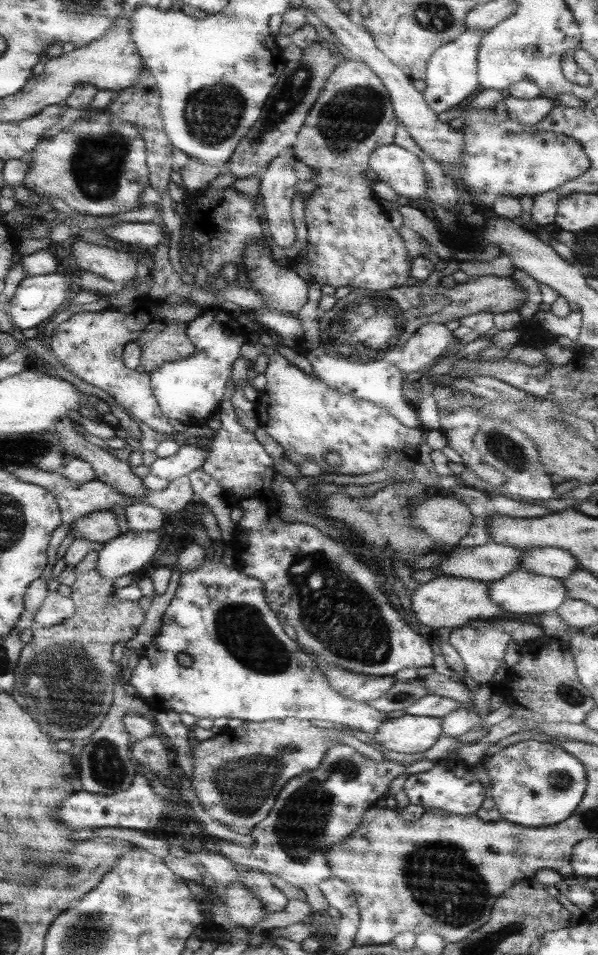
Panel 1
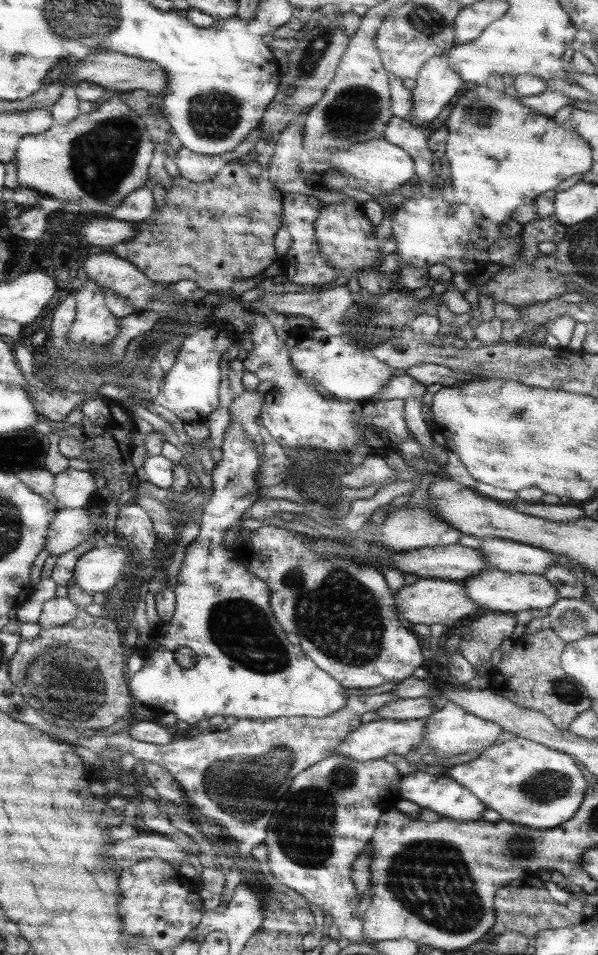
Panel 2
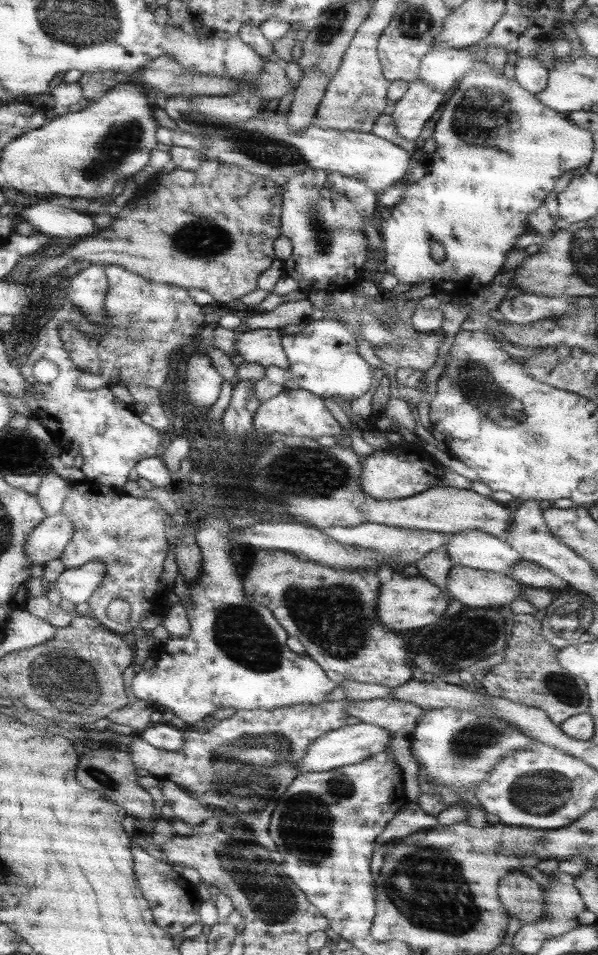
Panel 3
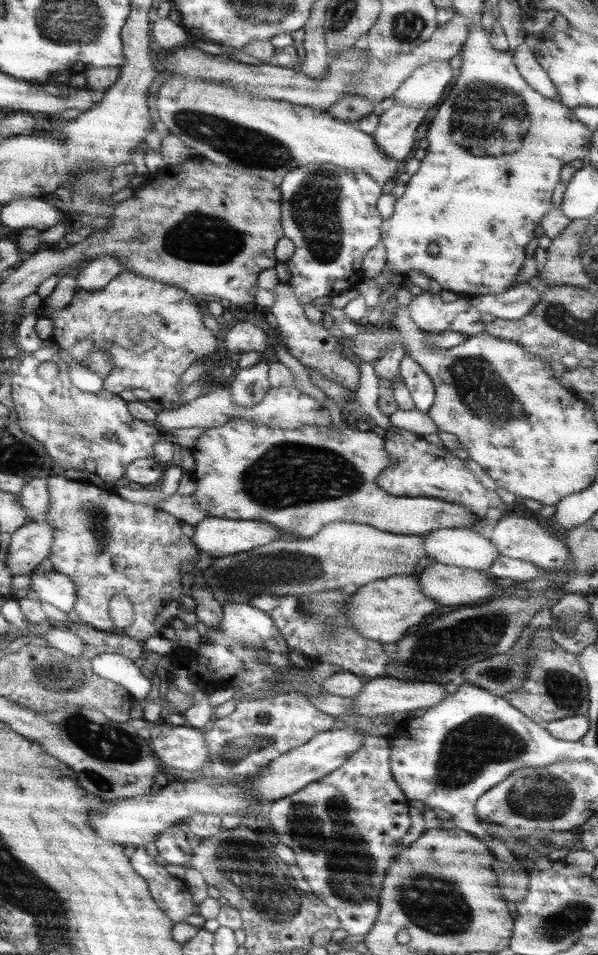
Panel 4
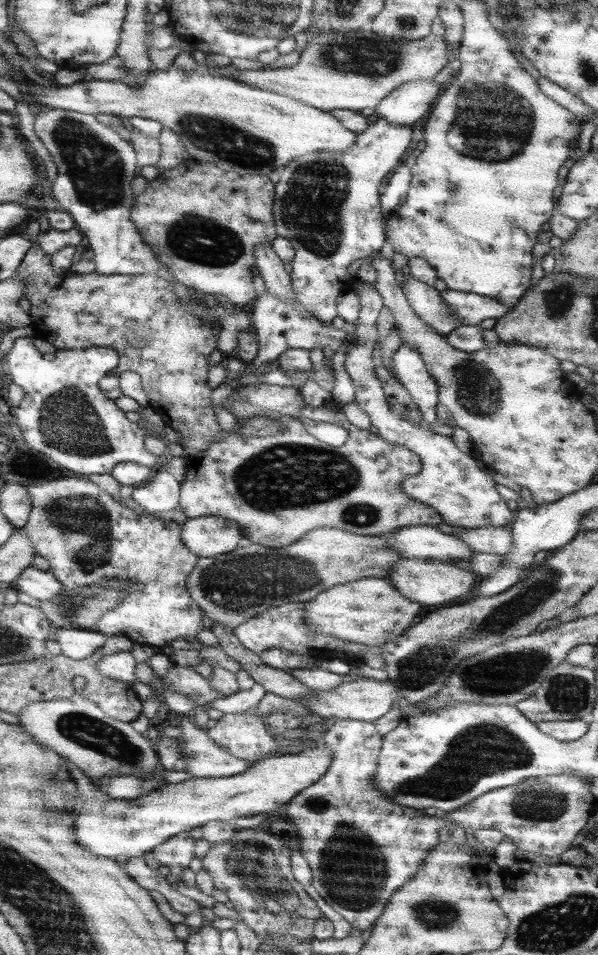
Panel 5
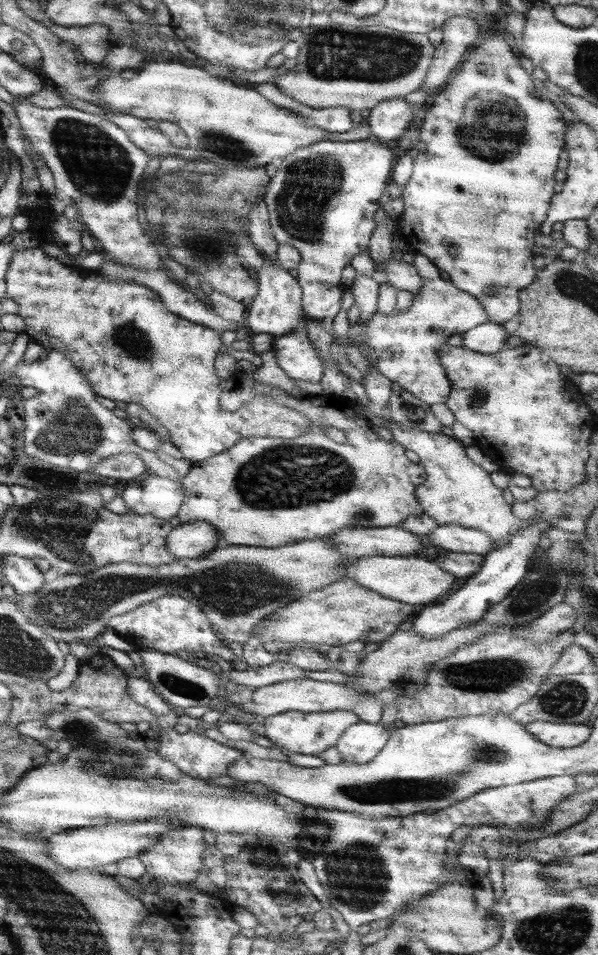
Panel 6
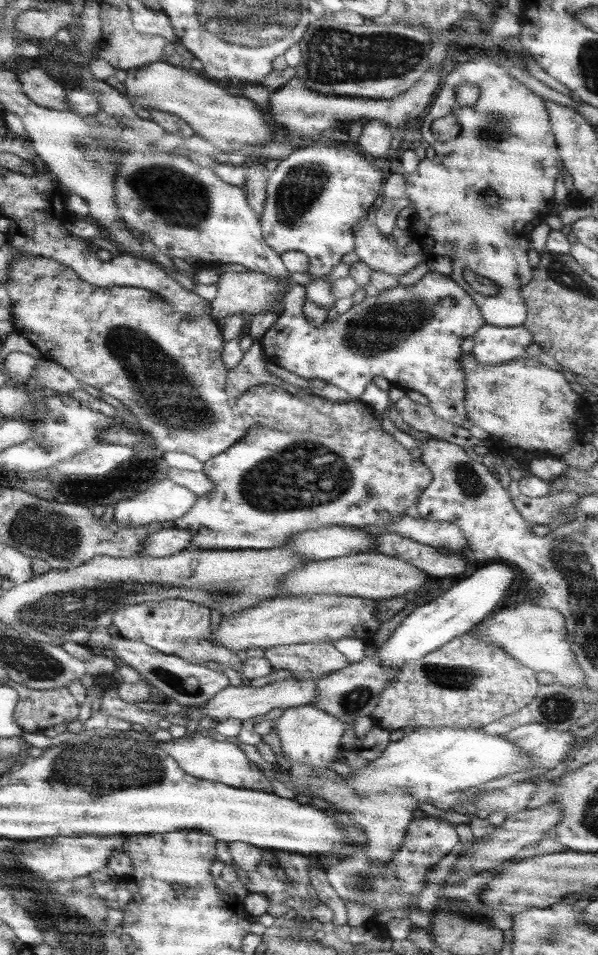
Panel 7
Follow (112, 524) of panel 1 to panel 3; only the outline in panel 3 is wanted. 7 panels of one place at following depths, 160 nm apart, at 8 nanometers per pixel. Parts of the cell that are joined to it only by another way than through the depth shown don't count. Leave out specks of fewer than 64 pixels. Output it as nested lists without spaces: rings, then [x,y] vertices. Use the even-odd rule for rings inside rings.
[[[61,513],[46,517],[29,533],[23,545],[23,556],[32,564],[59,559],[71,535],[73,526]]]

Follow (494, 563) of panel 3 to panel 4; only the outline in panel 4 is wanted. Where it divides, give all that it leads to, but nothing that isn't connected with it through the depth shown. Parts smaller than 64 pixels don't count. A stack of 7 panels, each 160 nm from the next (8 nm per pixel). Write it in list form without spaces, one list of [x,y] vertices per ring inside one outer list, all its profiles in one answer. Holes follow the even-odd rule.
[[[440,529],[421,535],[425,558],[469,570],[487,570],[500,556],[486,536],[469,529]]]

